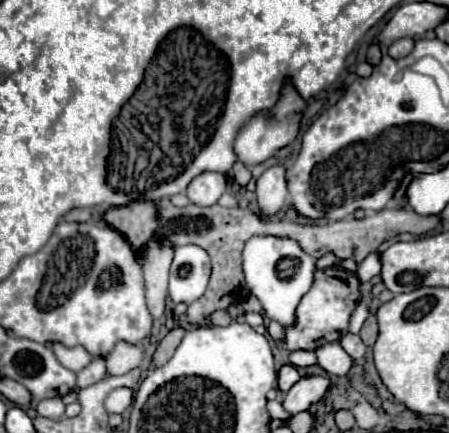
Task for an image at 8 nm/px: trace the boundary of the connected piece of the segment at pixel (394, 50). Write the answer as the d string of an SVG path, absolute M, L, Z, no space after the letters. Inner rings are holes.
M400 39L400 41L394 41L390 47L388 47L388 55L392 59L400 59L400 57L406 57L414 47L414 39Z

